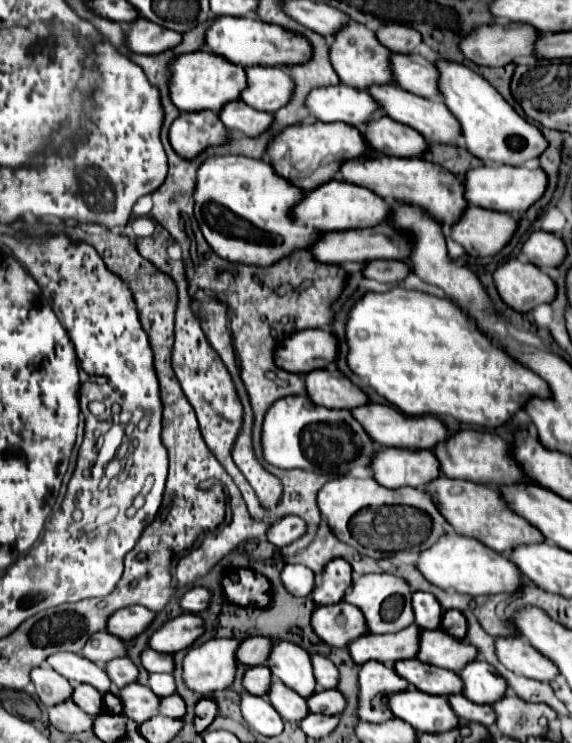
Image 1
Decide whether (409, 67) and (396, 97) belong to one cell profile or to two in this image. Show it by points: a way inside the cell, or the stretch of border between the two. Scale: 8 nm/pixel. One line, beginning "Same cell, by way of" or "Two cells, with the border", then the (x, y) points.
Two cells, with the border (395, 83), (395, 85), (401, 86), (404, 90), (408, 90), (408, 92), (412, 92), (412, 94), (422, 98), (441, 98)

